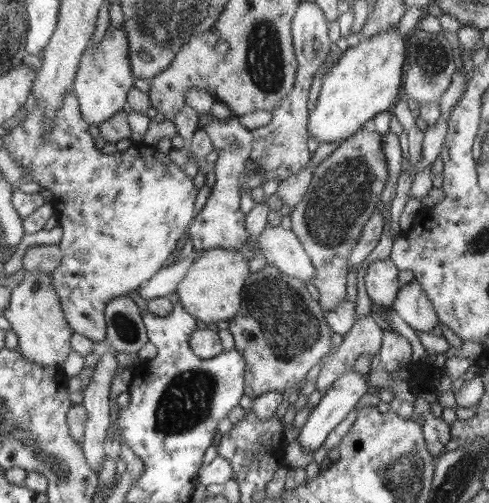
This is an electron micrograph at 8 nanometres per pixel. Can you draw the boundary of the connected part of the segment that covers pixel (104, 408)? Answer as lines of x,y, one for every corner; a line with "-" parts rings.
112,353
102,354
93,368
92,379
83,389
82,405
87,411
85,434
80,442
88,465
98,474
108,450
104,448
106,430
110,427
110,410
108,398
114,373
119,370
119,364

